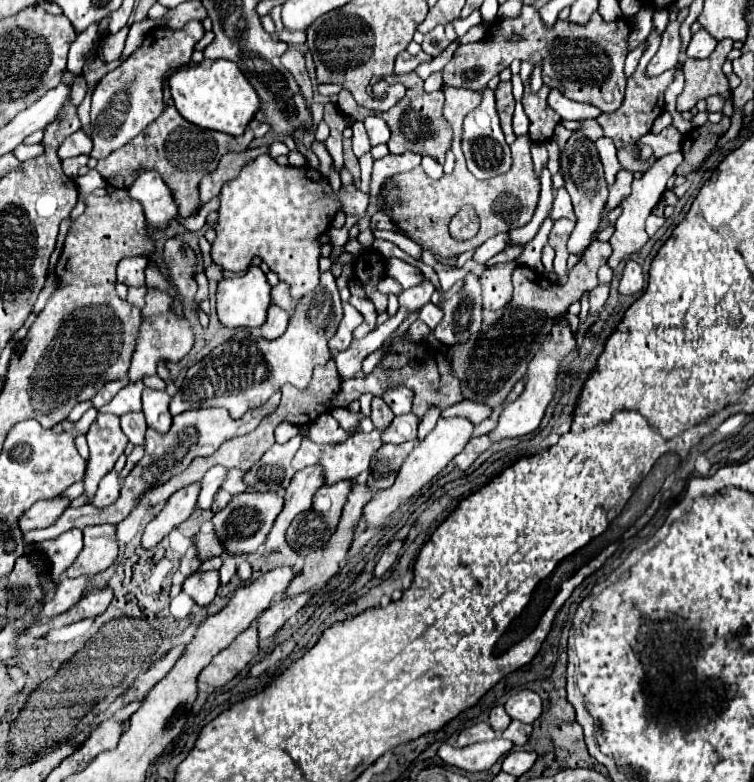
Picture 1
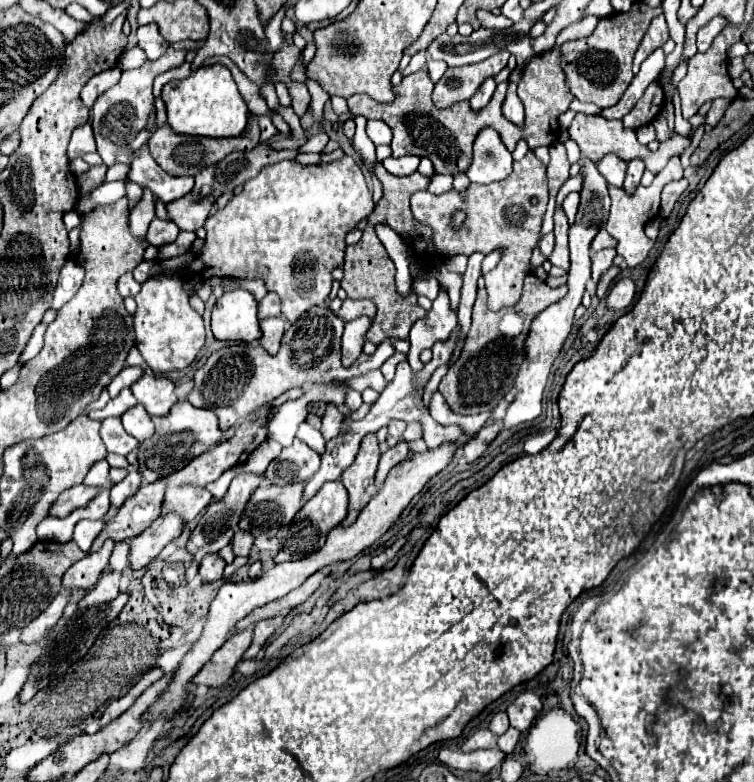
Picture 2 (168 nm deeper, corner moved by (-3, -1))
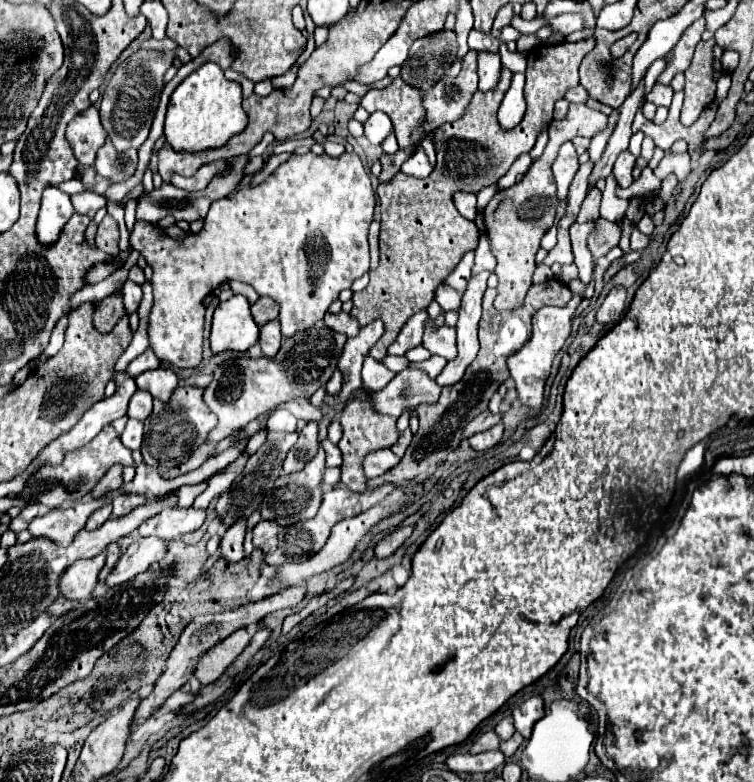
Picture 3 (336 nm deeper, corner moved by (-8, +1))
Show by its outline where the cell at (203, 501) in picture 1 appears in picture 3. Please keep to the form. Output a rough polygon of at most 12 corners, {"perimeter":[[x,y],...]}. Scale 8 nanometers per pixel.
{"perimeter":[[163,508],[145,520],[139,536],[165,542],[197,530],[205,510]]}

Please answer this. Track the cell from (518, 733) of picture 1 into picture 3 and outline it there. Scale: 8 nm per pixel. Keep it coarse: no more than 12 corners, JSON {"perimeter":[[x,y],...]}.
{"perimeter":[[515,732],[507,742],[501,742],[505,756],[521,746],[523,736]]}

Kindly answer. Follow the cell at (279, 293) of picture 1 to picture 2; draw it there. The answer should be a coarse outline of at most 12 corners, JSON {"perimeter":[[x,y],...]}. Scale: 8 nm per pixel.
{"perimeter":[[268,292],[260,302],[258,318],[280,316],[278,294]]}

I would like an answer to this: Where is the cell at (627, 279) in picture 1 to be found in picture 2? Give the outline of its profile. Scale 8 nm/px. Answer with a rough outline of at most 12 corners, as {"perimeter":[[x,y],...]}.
{"perimeter":[[620,278],[608,292],[608,308],[624,310],[636,294],[634,278]]}

